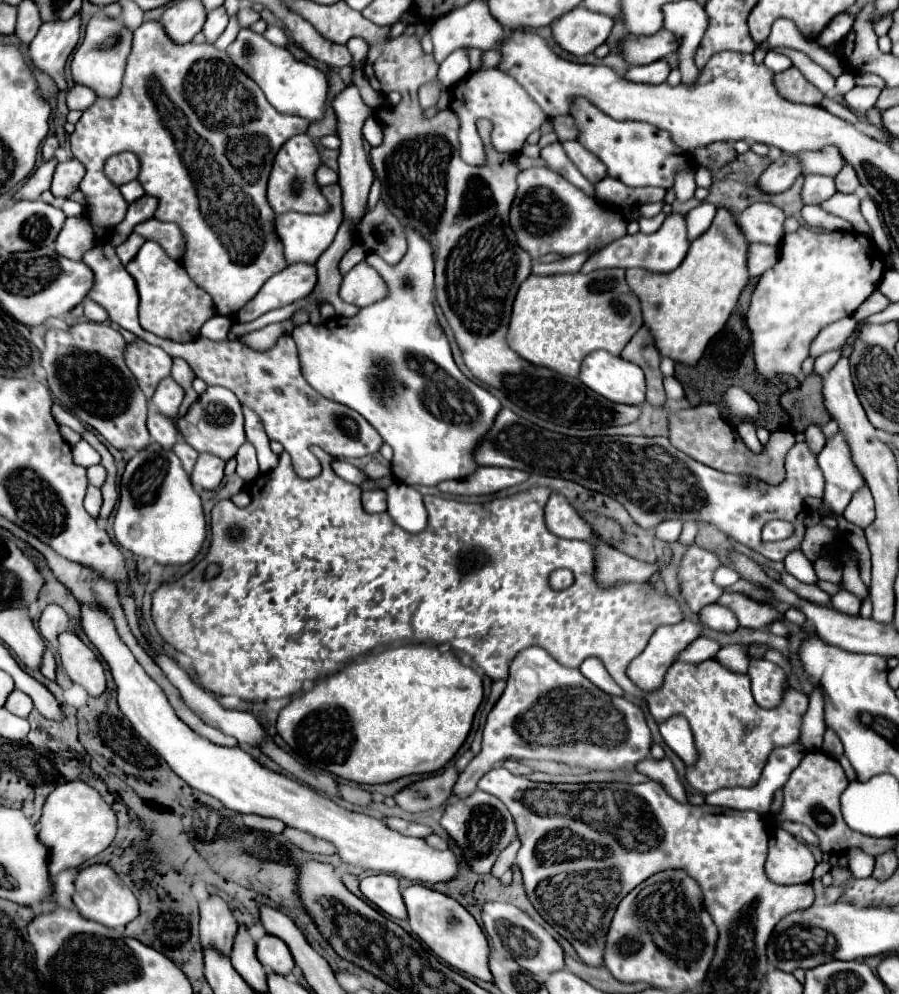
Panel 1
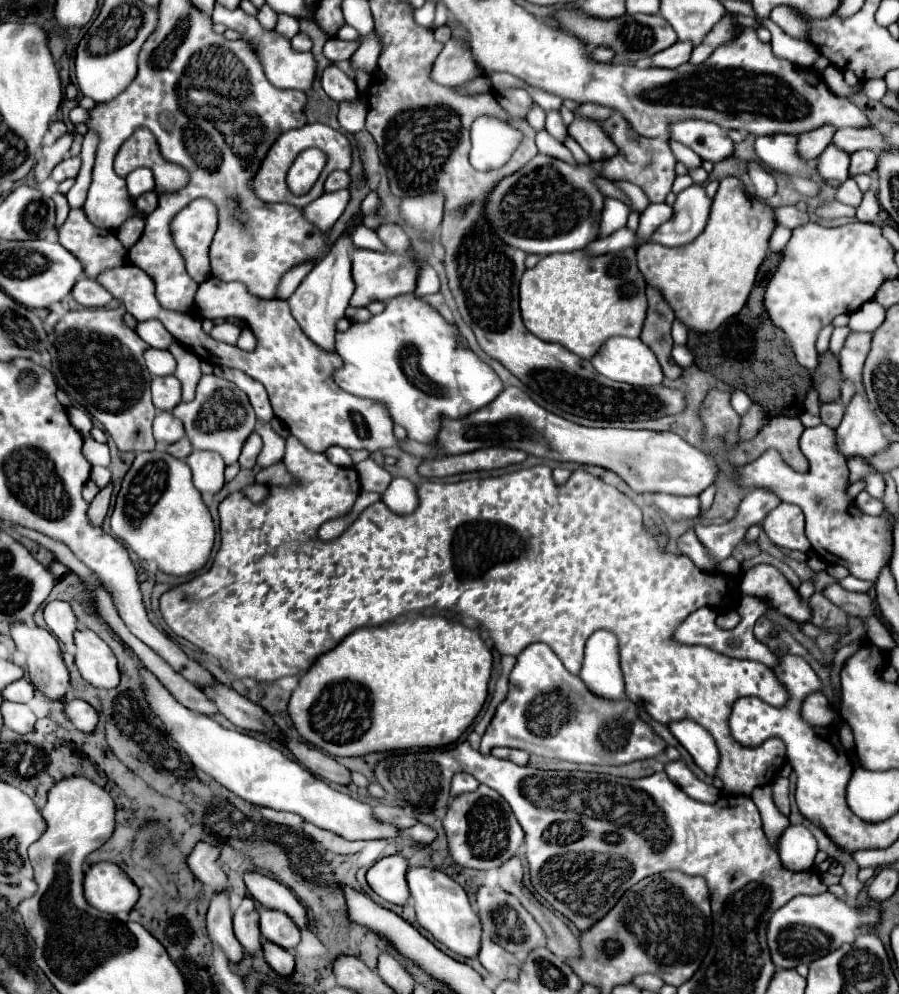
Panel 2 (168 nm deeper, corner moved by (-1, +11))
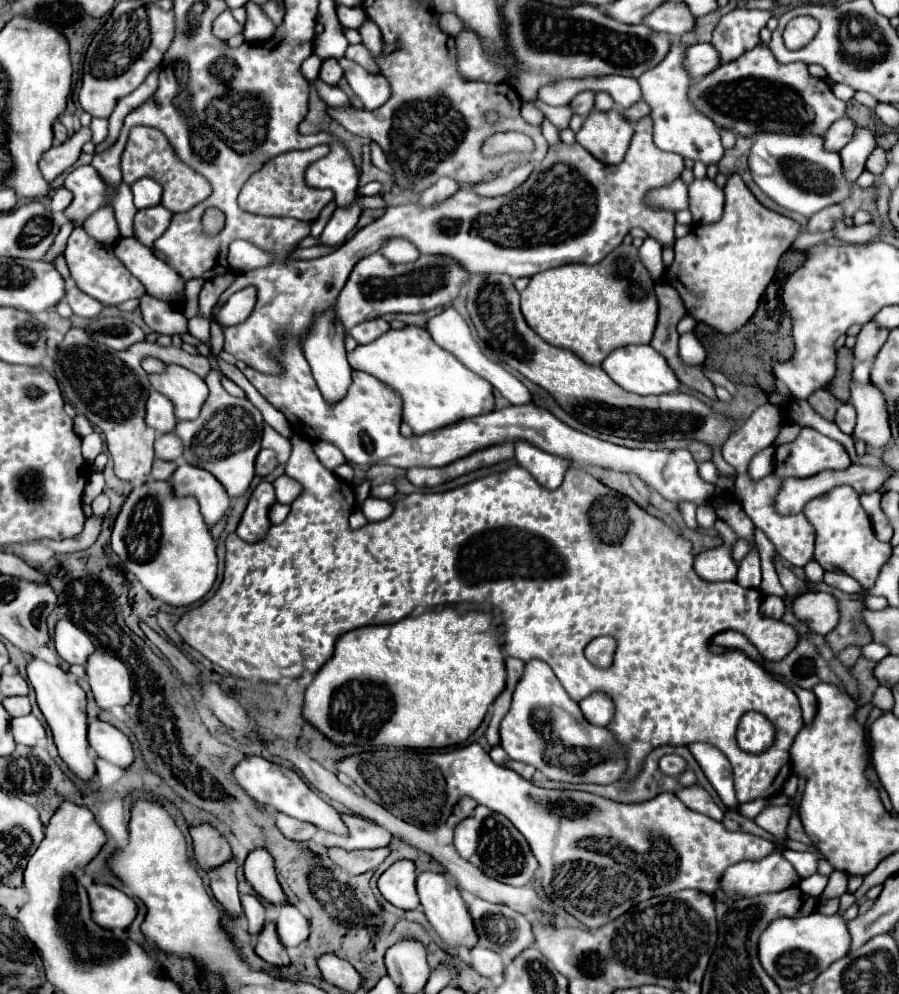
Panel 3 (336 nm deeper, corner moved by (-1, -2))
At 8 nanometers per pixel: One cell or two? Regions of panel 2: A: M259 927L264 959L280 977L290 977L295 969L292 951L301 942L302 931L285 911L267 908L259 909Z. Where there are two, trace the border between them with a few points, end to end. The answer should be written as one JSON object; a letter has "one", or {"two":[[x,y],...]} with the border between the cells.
{"A":{"two":[[263,940],[273,941],[291,951]]}}

